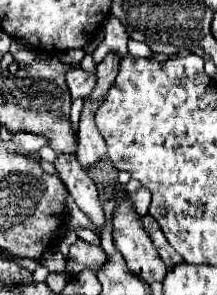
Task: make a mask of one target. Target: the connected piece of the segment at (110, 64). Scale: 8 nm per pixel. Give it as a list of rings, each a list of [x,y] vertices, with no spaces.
[[[109,52],[99,64],[97,64],[97,88],[95,88],[95,92],[89,96],[89,98],[85,98],[85,100],[101,100],[105,94],[107,94],[107,90],[111,88],[111,84],[115,82],[115,76],[117,76],[117,68],[119,68],[119,62],[121,62],[121,56],[119,54],[113,54],[113,52]]]

